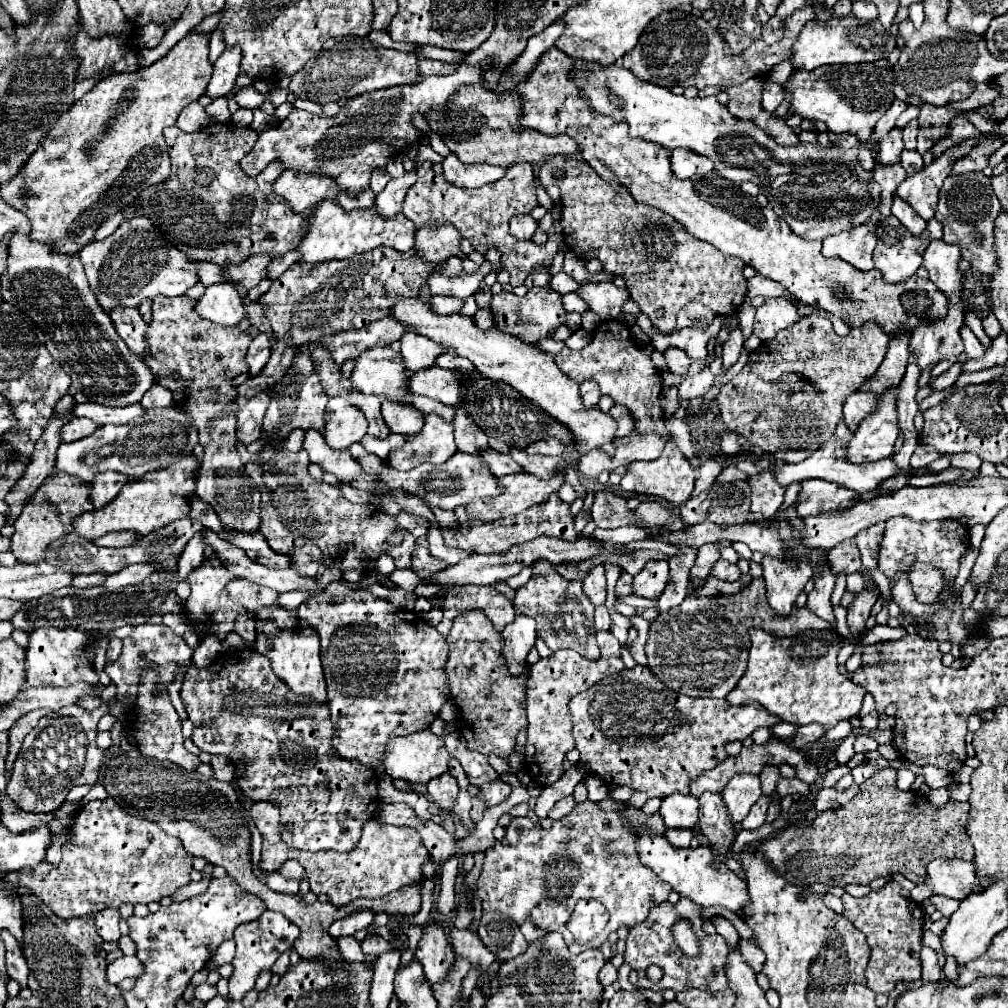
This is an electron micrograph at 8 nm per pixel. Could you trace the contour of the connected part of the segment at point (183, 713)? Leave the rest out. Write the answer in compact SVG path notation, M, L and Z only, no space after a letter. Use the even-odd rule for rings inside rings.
M178 672L175 678L176 681L173 681L171 684L167 686L167 692L170 696L169 698L175 710L177 711L180 719L188 718L187 711L180 697L180 690L182 687L183 679L184 679L184 674L182 672Z

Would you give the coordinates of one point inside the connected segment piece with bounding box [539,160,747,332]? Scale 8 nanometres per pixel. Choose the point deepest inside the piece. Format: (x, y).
(600, 220)

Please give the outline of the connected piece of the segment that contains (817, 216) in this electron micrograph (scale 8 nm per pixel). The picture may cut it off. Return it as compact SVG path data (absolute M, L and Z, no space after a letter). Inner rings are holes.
M575 60L569 78L581 88L581 94L587 96L587 102L595 112L627 122L631 136L645 138L665 148L689 148L713 160L715 170L723 178L735 184L743 180L755 182L771 202L769 206L775 208L775 214L783 218L799 238L807 240L823 240L867 222L881 200L881 188L873 180L873 172L859 166L855 150L859 150L859 146L871 150L907 108L907 102L895 100L875 124L871 140L859 142L851 150L823 148L817 142L779 146L753 122L735 118L715 96L677 96L663 86L651 86L651 82L635 78L635 74L619 64L603 66L597 62Z

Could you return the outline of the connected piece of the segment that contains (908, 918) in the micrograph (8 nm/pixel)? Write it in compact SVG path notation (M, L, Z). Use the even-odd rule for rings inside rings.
M887 882L879 892L871 892L863 898L853 898L843 894L843 916L855 924L867 938L871 948L871 958L865 970L867 986L877 994L889 994L897 982L913 982L921 978L919 950L925 912L921 904L903 898L899 894L901 886L897 882Z

